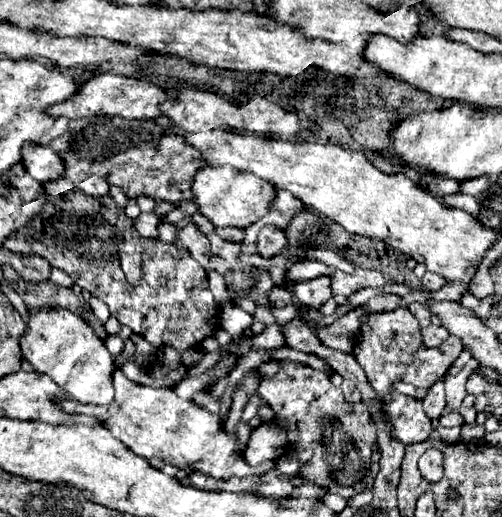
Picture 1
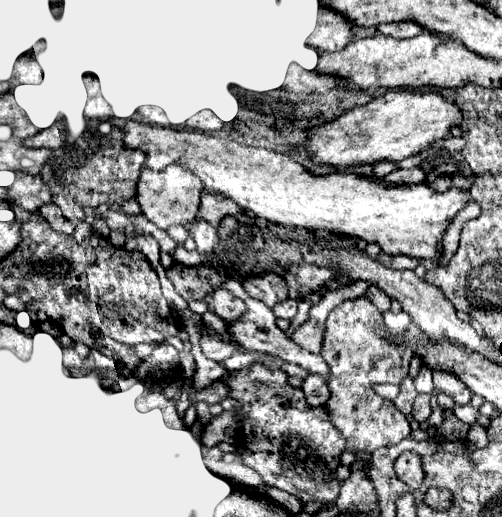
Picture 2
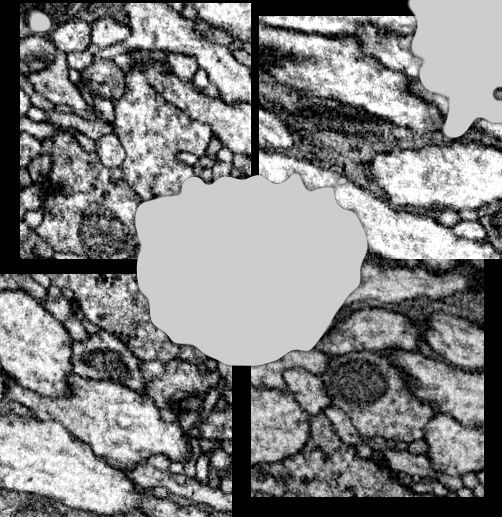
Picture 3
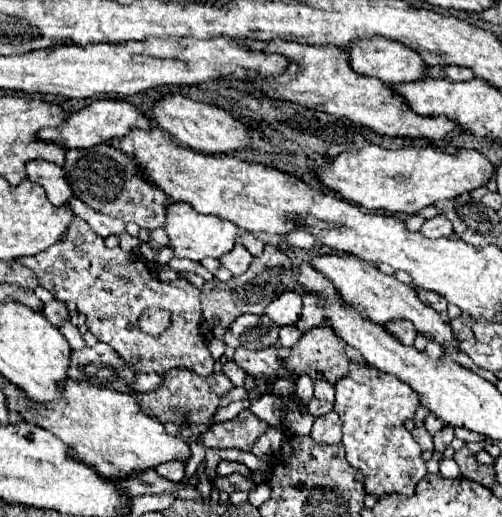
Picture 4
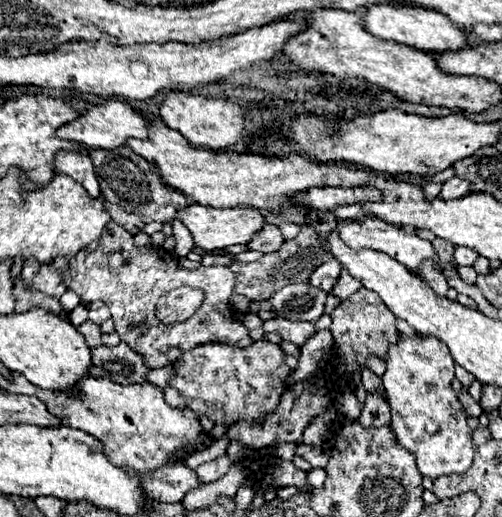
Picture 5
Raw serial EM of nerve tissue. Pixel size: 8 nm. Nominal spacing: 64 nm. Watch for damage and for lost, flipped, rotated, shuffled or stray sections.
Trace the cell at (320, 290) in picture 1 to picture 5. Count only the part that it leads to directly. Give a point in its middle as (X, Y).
(329, 274)

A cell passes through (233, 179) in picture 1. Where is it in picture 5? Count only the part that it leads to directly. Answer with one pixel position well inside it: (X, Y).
(219, 229)

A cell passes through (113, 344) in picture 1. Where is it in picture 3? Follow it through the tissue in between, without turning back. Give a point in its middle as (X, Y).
(75, 328)

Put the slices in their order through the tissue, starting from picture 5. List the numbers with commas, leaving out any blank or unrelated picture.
5, 4, 3, 2, 1

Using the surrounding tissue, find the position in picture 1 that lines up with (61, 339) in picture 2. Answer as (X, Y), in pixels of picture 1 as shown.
(104, 317)

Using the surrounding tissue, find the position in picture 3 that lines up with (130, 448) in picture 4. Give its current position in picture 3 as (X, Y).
(121, 436)

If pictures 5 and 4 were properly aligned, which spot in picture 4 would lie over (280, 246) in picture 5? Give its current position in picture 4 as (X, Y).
(242, 266)

